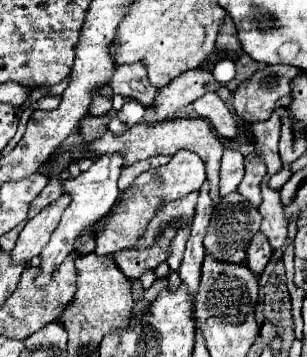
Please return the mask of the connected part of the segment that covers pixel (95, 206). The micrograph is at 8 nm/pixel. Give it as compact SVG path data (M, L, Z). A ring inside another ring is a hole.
M102 154L100 158L96 158L96 162L82 172L78 178L70 178L62 182L62 188L72 194L74 202L72 206L68 206L68 210L64 212L64 218L60 220L60 226L54 230L52 240L46 244L46 248L40 254L40 276L36 278L36 286L46 286L52 278L52 272L56 270L56 266L60 266L64 262L64 258L74 250L74 240L82 234L82 230L86 230L88 226L92 226L94 222L98 222L116 202L116 198L120 196L118 190L118 176L124 168L124 158L120 154Z

